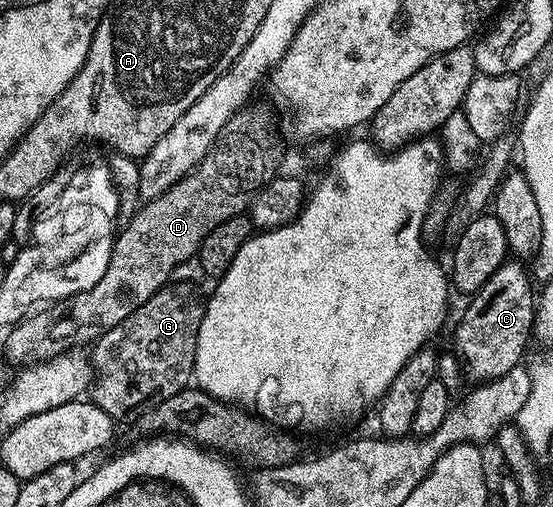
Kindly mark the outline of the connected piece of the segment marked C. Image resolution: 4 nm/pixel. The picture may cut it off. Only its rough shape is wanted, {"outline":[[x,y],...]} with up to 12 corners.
{"outline":[[507,260],[470,299],[453,350],[466,377],[518,367],[534,333],[530,271]]}

